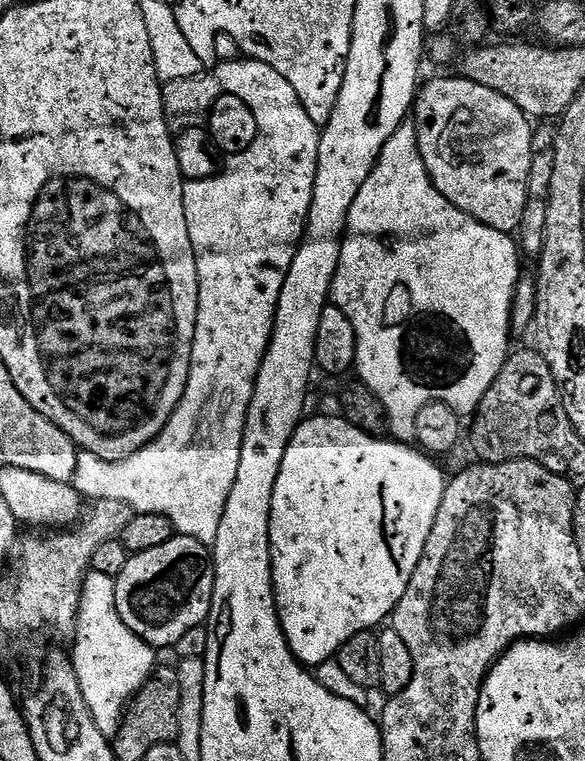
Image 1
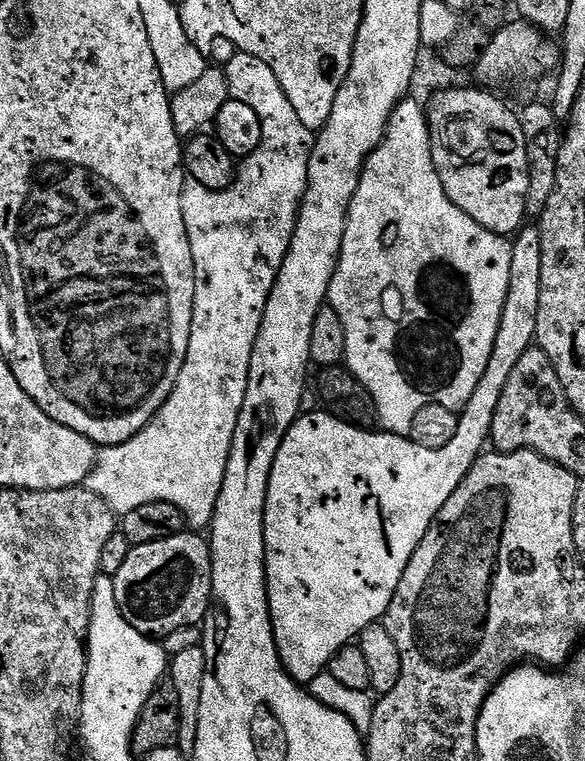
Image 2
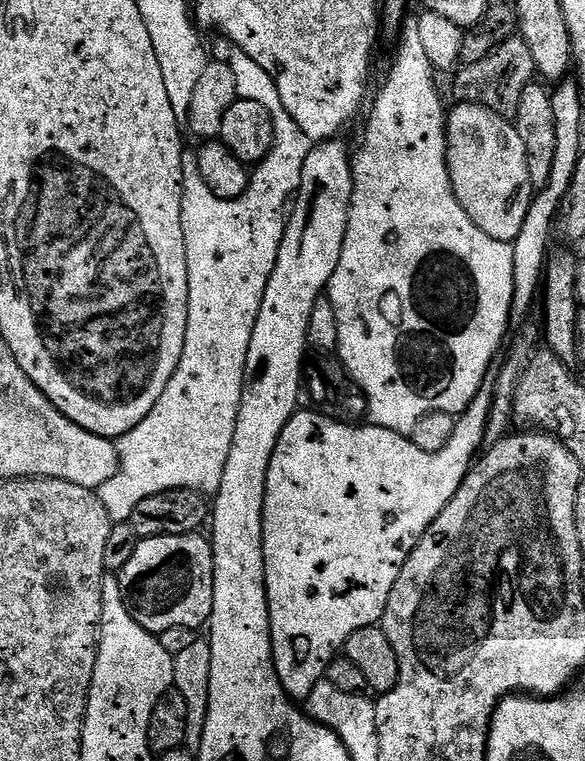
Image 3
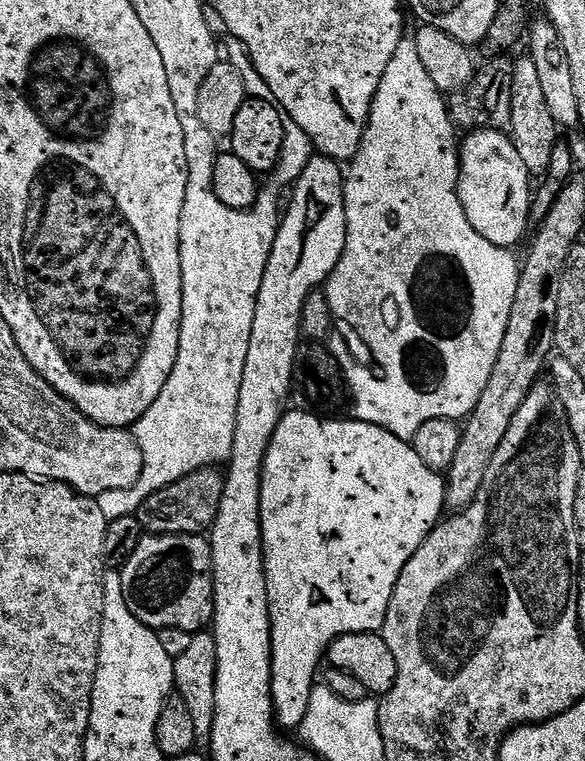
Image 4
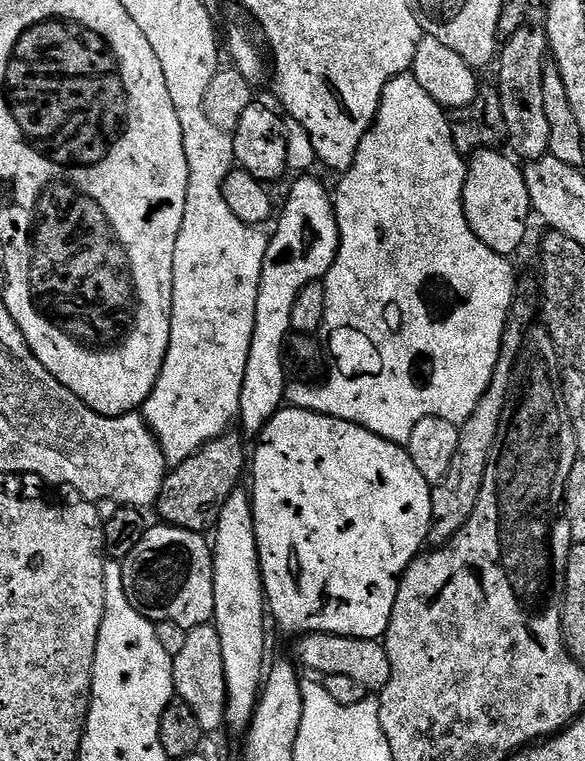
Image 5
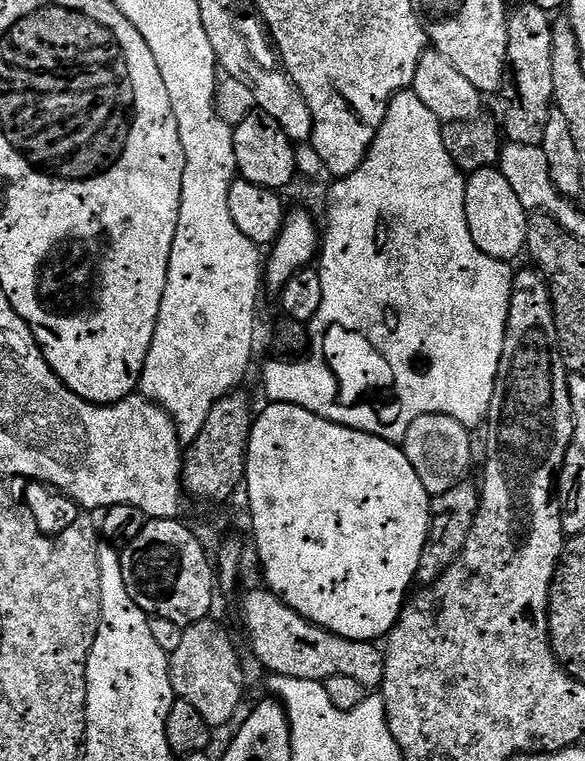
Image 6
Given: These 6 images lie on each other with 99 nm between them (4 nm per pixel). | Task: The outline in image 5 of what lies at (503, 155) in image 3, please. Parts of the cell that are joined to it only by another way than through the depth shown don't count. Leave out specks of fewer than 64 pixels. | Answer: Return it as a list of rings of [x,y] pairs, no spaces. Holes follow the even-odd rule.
[[[495,147],[471,153],[464,178],[464,213],[470,230],[499,256],[511,257],[524,244],[528,232],[528,216],[533,215],[532,203],[525,189],[521,167],[511,155],[503,156]]]

